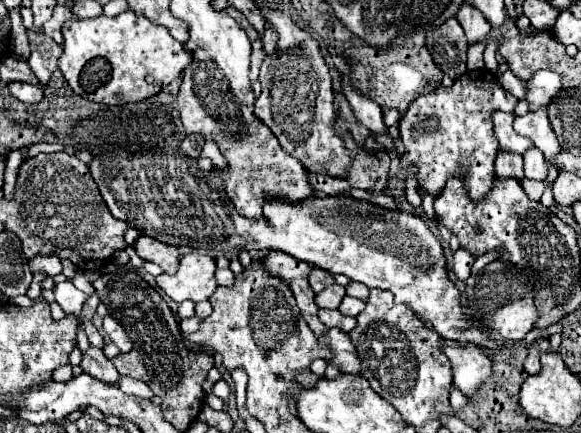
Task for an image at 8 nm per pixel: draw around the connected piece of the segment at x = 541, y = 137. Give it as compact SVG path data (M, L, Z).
M537 109L537 111L529 111L525 117L515 117L515 123L513 123L515 131L523 137L529 137L537 149L541 149L541 153L545 155L547 159L547 165L549 165L549 175L547 175L547 181L555 181L557 177L557 169L553 165L553 157L559 155L559 141L555 137L555 131L551 129L551 121L547 117L547 111L545 109Z

